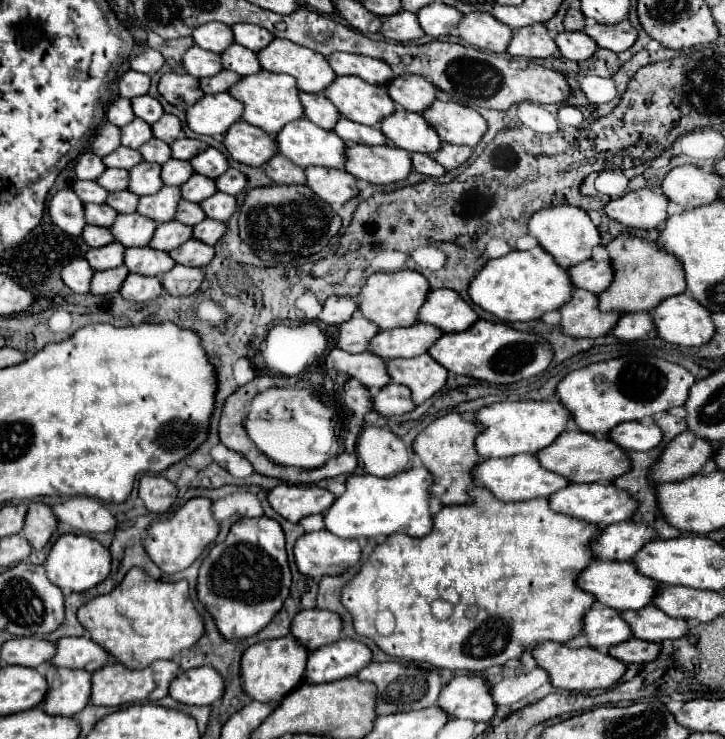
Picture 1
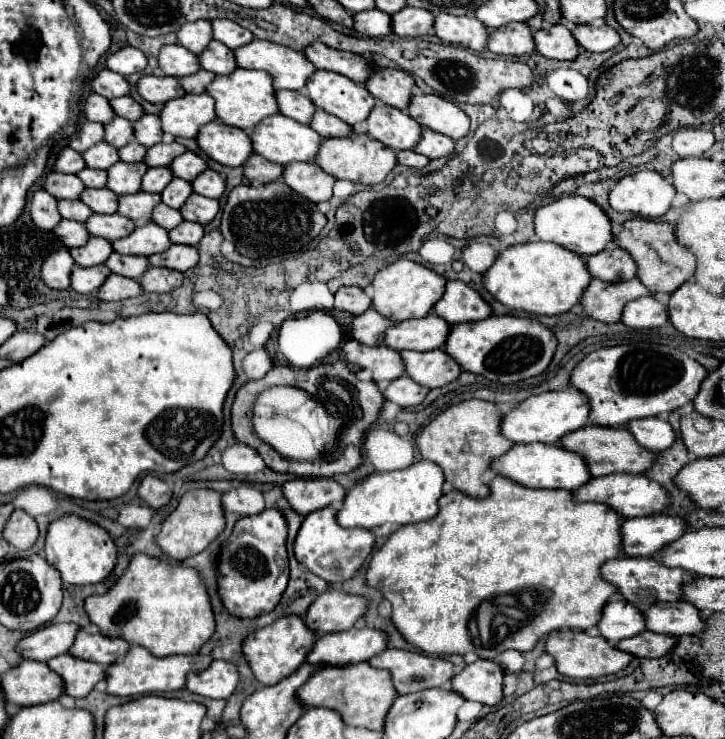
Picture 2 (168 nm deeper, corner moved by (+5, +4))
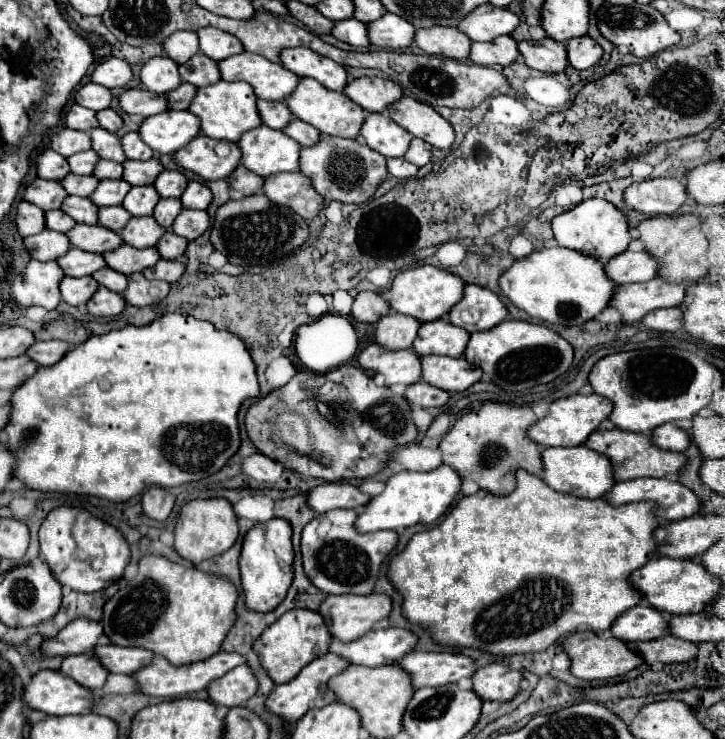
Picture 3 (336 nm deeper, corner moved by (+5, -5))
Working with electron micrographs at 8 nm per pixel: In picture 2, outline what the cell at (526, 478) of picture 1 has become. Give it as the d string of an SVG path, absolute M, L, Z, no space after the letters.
M516 444L506 454L492 460L490 470L498 476L504 476L504 478L524 486L524 488L578 490L590 478L584 460L578 454L568 452L556 444Z

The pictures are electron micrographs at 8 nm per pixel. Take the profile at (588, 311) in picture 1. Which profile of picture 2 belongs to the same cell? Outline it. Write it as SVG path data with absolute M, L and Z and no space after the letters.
M636 278L628 282L612 282L612 284L602 280L592 280L588 288L582 292L580 306L584 316L604 324L612 324L620 320L622 308L630 300L636 300L648 294L650 292Z

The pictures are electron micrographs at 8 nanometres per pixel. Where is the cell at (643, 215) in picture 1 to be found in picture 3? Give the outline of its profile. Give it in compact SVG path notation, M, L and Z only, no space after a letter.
M656 177L630 185L624 193L624 199L630 209L646 215L672 215L684 205L688 193L682 181L674 177Z

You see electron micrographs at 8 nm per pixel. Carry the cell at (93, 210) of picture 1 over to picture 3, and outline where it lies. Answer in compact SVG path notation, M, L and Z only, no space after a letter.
M60 209L48 211L44 217L46 217L46 227L52 229L52 231L60 231L60 233L66 233L66 231L72 229L74 223L76 223L72 217L64 215L64 211L60 211Z

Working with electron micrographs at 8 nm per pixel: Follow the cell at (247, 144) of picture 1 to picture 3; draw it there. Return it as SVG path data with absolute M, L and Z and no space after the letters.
M204 135L194 137L186 147L174 153L180 169L200 175L204 181L228 177L240 163L240 149L230 141L216 141Z

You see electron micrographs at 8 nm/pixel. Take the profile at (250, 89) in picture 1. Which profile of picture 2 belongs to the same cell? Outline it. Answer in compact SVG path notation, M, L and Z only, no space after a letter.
M238 68L228 76L216 76L214 82L206 88L206 92L216 100L216 114L224 124L252 132L260 120L278 114L276 90L272 82L274 82L272 76L266 74L264 70Z

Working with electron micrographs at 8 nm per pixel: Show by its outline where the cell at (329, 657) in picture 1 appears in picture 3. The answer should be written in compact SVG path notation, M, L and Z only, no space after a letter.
M388 627L388 629L370 631L364 637L350 643L342 643L334 639L330 651L342 655L350 663L376 667L376 665L390 665L400 661L404 655L416 649L416 643L418 637L412 631L400 627Z

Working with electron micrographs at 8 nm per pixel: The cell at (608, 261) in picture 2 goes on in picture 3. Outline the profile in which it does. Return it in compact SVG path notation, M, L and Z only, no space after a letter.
M624 251L622 255L616 255L606 263L608 277L612 277L612 281L616 281L618 285L648 281L658 273L658 269L658 259L648 251Z

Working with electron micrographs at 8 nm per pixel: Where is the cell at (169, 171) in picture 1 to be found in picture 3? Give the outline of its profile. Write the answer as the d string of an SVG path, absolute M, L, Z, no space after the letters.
M148 185L148 187L132 187L128 191L128 195L124 197L122 207L132 217L144 217L144 215L152 215L158 199L160 197L156 195L156 191L154 191L152 185Z

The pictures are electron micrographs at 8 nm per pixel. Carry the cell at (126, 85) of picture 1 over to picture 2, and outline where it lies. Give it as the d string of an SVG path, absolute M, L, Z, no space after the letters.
M102 70L94 80L92 80L92 90L96 94L102 94L104 98L112 100L118 96L128 96L130 94L130 82L126 76L120 76L112 70Z

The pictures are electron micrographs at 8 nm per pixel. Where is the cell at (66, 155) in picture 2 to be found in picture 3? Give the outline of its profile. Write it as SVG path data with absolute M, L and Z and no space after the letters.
M46 149L42 151L38 157L36 157L36 175L42 177L42 179L54 179L54 177L64 177L68 171L68 161L58 155L56 151L52 149Z

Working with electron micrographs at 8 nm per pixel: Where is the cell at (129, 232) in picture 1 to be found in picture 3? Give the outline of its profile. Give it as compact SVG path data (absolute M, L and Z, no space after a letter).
M76 223L66 235L70 239L70 245L78 243L72 247L78 247L78 249L90 251L90 253L104 253L104 251L110 251L110 249L116 249L122 245L118 233L108 231L106 227L100 227L100 225Z

